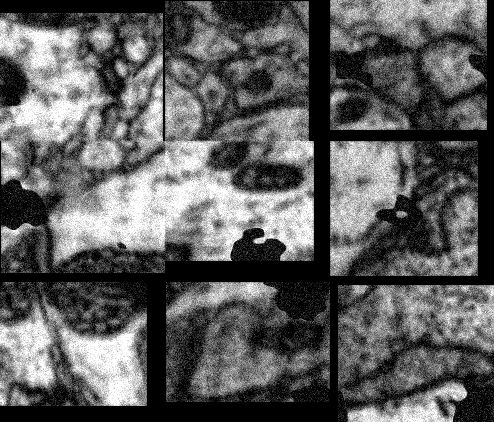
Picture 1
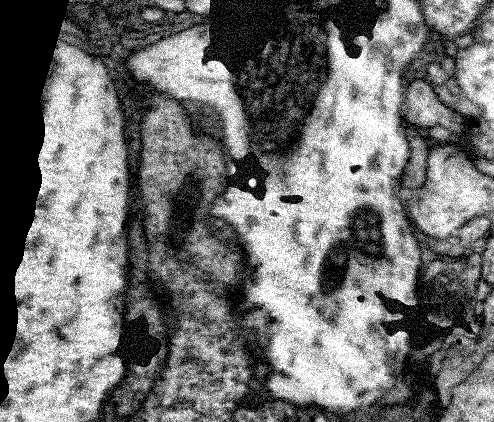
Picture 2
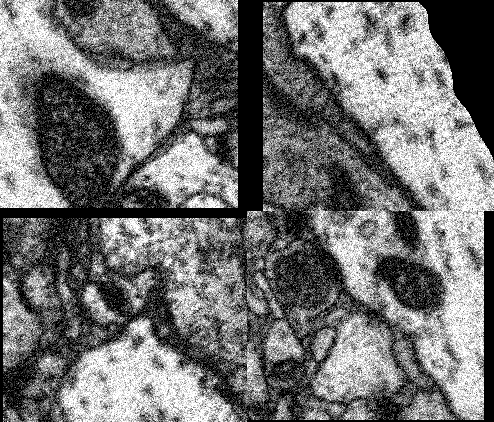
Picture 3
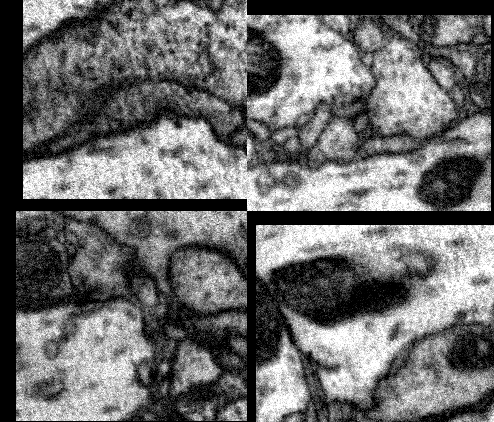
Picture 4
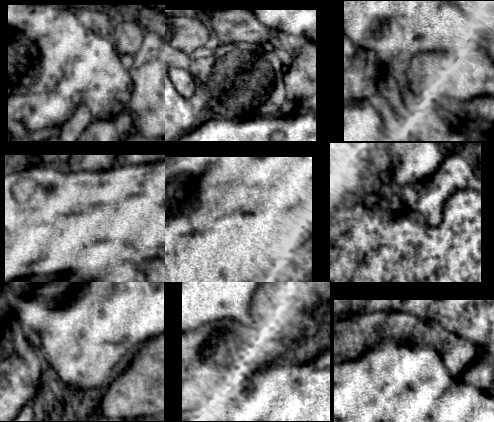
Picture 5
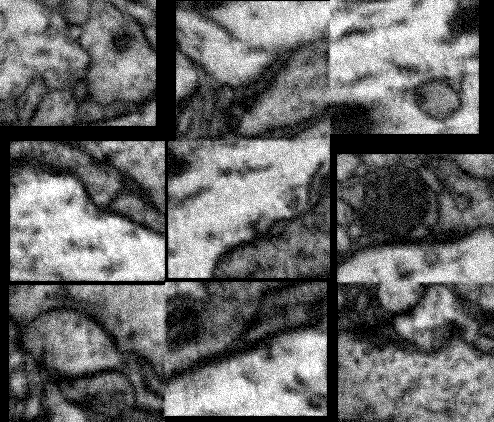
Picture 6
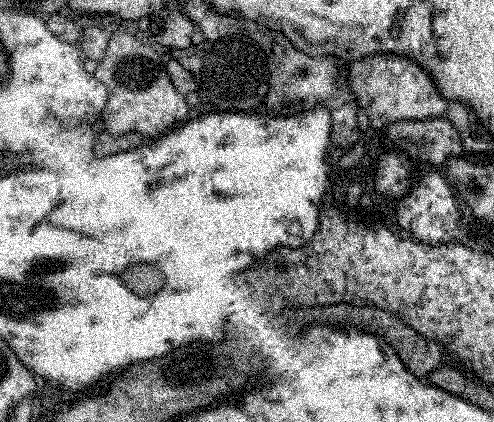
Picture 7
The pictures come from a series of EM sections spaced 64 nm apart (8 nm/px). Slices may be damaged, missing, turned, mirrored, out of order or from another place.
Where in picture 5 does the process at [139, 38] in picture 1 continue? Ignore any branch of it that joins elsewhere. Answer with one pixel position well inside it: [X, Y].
[128, 38]

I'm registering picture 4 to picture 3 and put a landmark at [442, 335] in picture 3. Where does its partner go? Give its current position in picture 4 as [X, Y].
[400, 183]

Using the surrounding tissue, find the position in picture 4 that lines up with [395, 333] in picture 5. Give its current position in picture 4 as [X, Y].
[161, 99]

